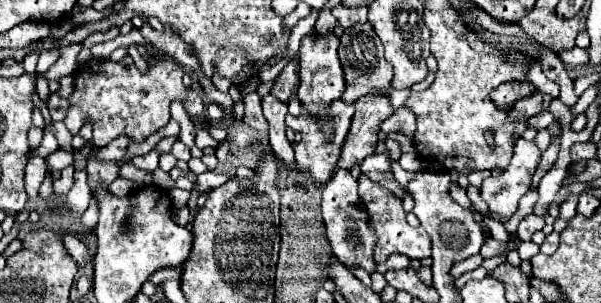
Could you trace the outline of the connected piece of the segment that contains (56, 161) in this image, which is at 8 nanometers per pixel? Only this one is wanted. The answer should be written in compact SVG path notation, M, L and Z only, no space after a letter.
M60 149L60 151L52 153L50 157L46 157L46 163L48 163L48 167L62 171L62 169L74 165L74 153L68 153L68 151L62 151Z

